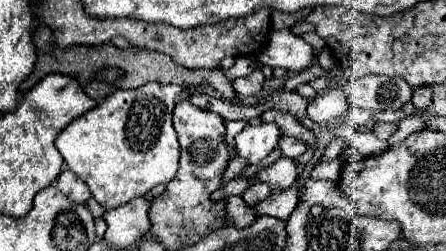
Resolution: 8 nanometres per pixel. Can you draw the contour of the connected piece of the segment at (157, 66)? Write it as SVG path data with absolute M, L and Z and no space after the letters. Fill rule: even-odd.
M36 24L34 30L34 44L38 48L38 60L34 66L34 72L22 82L22 90L30 90L34 84L38 84L46 74L68 74L74 76L80 86L84 88L84 92L94 98L94 100L104 100L110 92L116 90L132 90L138 86L144 86L146 82L160 82L160 84L180 84L180 86L212 86L214 90L220 92L222 98L232 100L236 98L234 88L232 88L232 80L226 78L224 70L188 70L184 66L174 64L172 58L168 58L162 52L148 52L148 50L138 50L138 48L126 48L120 50L114 44L100 44L96 48L88 48L88 46L72 46L72 48L52 48L52 32L48 32L48 28L44 28L44 24Z

